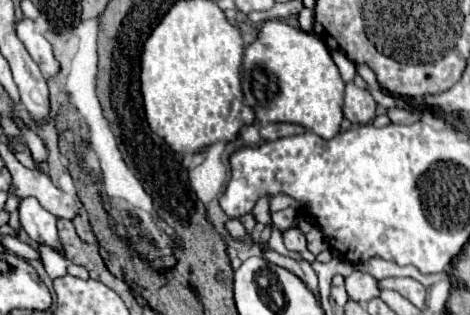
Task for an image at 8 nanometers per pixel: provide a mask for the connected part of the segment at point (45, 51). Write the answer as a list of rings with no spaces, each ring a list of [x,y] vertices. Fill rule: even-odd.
[[[22,18],[22,20],[16,24],[16,34],[18,34],[20,42],[26,46],[26,50],[28,50],[30,56],[32,56],[32,60],[38,64],[40,72],[42,72],[46,78],[48,78],[48,76],[54,76],[54,74],[60,70],[58,62],[54,60],[50,42],[38,32],[34,20]]]

